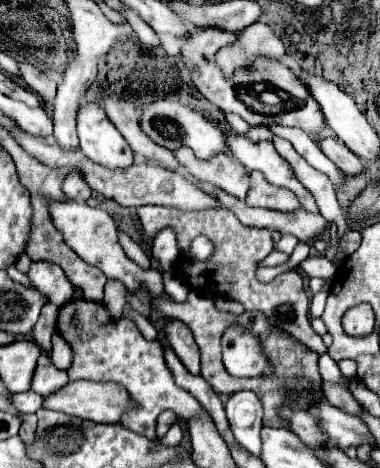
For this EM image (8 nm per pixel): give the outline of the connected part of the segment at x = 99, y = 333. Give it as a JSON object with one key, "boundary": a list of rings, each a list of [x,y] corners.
{"boundary":[[[84,299],[68,301],[68,305],[60,307],[58,313],[58,335],[72,347],[72,365],[68,369],[70,381],[88,379],[88,381],[112,381],[124,385],[130,399],[136,403],[130,407],[122,425],[140,433],[148,439],[156,437],[156,417],[158,413],[172,409],[182,419],[190,419],[202,413],[202,405],[184,393],[174,381],[172,371],[164,361],[164,347],[160,341],[146,341],[138,329],[138,325],[128,317],[132,313],[130,305],[124,305],[122,317],[116,321],[104,303],[92,303]]]}

